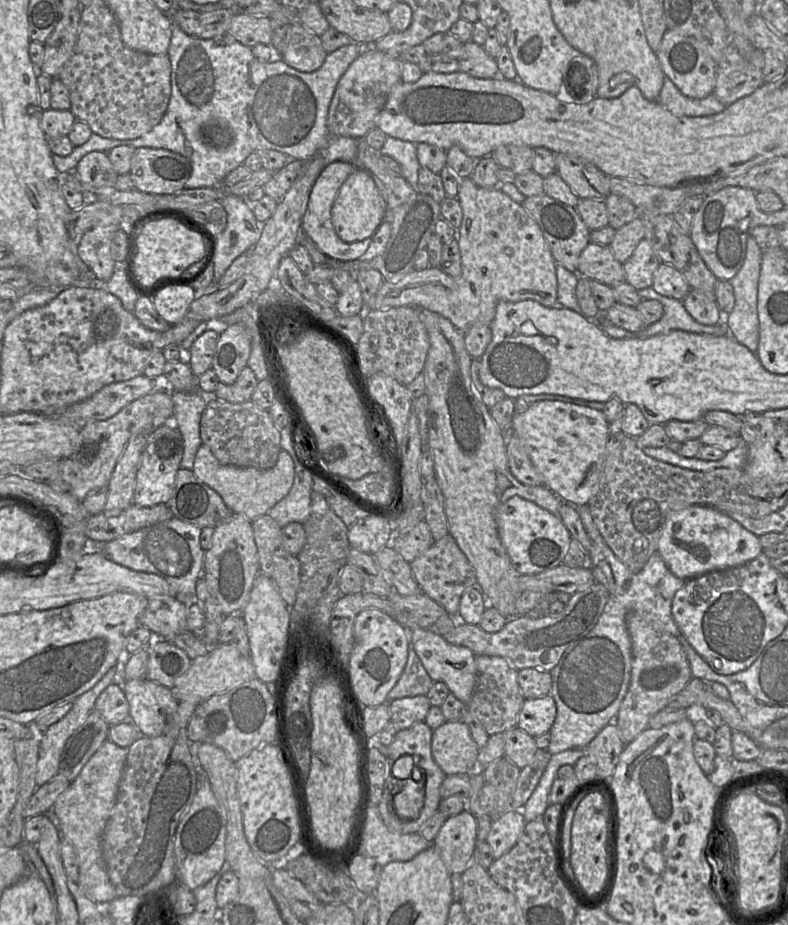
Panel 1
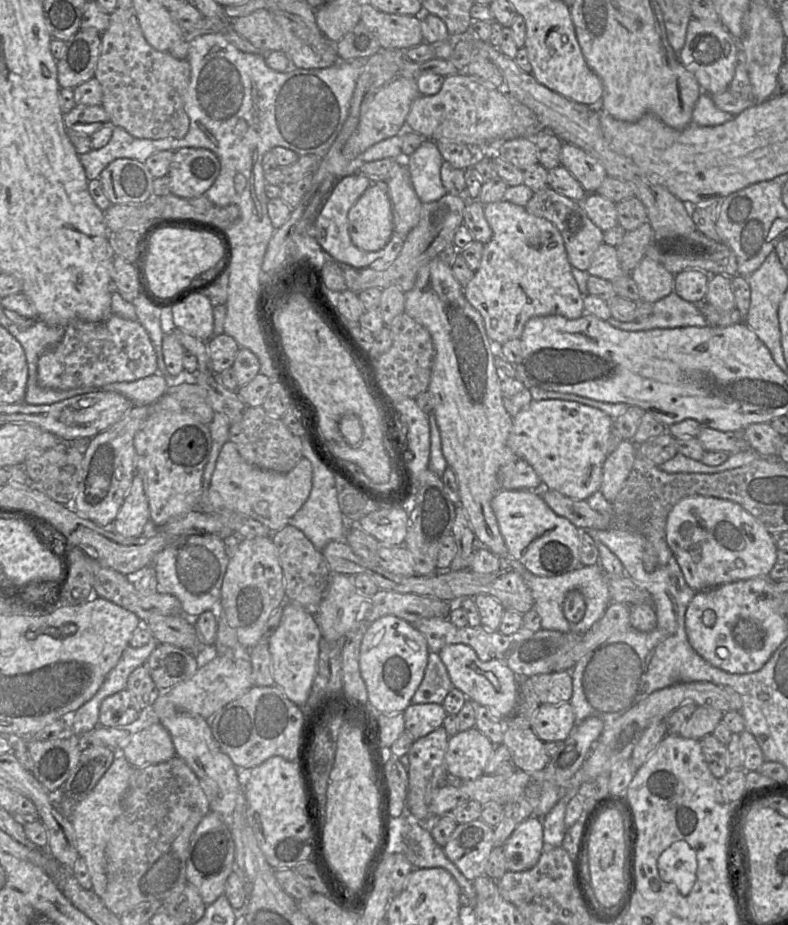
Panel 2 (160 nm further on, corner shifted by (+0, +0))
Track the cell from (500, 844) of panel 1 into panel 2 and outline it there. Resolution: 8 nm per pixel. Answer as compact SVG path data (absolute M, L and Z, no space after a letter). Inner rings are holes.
M542 819L524 820L502 846L508 871L520 872L533 868L544 849Z

